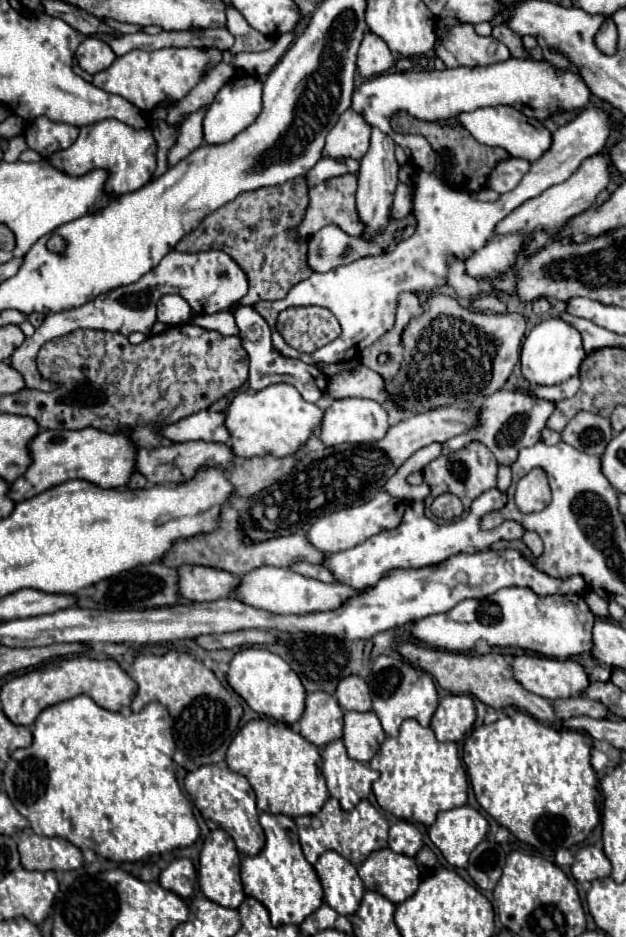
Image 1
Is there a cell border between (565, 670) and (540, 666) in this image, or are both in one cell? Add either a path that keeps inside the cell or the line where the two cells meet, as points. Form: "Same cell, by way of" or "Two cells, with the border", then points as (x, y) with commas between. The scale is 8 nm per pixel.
Same cell, by way of (546, 663)

